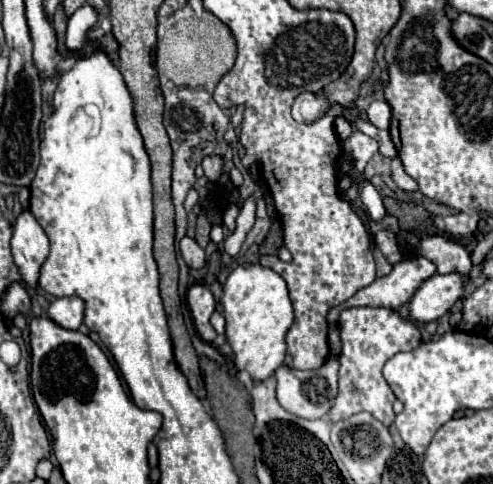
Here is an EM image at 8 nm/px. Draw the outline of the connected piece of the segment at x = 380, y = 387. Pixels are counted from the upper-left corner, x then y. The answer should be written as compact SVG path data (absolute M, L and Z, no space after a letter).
M347 308L339 318L339 336L341 336L341 354L339 354L339 394L333 408L329 410L329 420L339 422L357 412L369 412L387 428L395 422L393 402L397 400L391 386L383 378L385 362L403 350L415 350L421 346L419 328L401 318L397 310L391 308Z

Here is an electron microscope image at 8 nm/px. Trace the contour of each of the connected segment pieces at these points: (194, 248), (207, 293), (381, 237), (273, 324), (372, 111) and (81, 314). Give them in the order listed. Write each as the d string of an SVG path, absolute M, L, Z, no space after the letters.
M185 236L181 240L181 254L183 254L183 260L189 268L203 268L207 264L207 256L205 256L205 250L189 236Z
M193 284L187 292L187 302L189 302L191 314L193 314L197 332L201 334L201 338L205 342L213 342L217 334L209 322L211 314L215 312L215 298L213 298L211 290L203 284Z
M379 230L377 236L375 236L375 242L377 242L379 250L383 252L383 256L387 258L389 264L397 264L397 262L401 262L401 252L399 252L397 238L395 238L393 232L389 232L389 230Z
M261 264L237 266L223 286L223 316L227 320L227 338L233 348L237 370L247 370L253 380L265 380L283 364L287 354L285 336L293 326L293 304L285 280Z
M377 100L371 102L369 110L366 111L367 118L373 126L377 128L389 128L389 120L391 120L391 108L385 100Z
M65 296L65 298L57 298L49 310L47 310L49 318L55 320L59 326L69 328L69 330L77 330L83 324L85 318L85 302L79 296Z

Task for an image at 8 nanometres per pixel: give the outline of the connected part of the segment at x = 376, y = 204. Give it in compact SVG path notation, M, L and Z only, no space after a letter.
M365 182L365 188L363 188L363 192L361 192L361 198L363 198L363 204L365 204L365 206L369 208L369 212L371 212L371 218L373 218L373 220L383 220L383 216L385 216L383 200L381 200L379 192L377 192L369 182Z

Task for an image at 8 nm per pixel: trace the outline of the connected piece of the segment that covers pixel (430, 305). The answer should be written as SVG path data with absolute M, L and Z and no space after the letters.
M459 272L433 274L411 298L409 312L413 322L433 322L453 308L463 298L469 276Z

